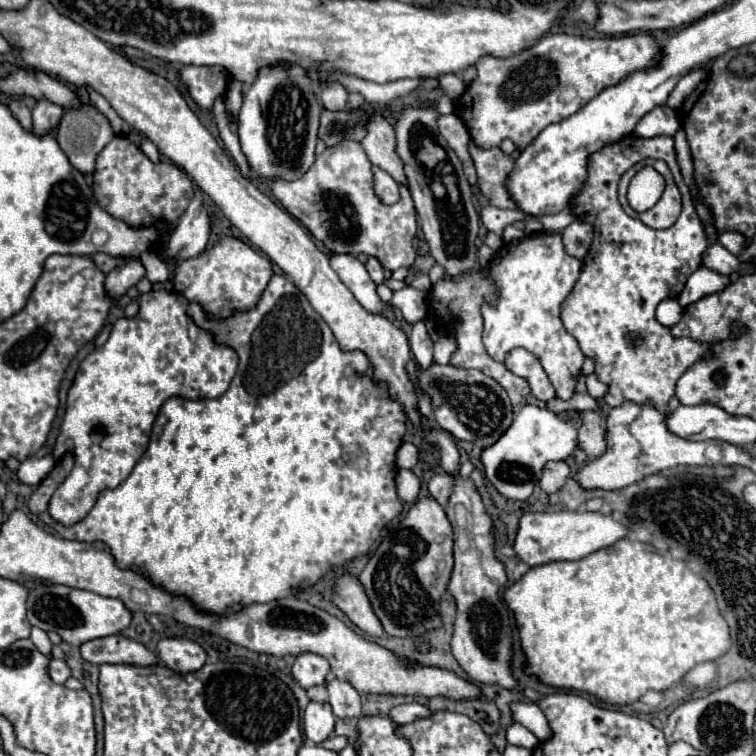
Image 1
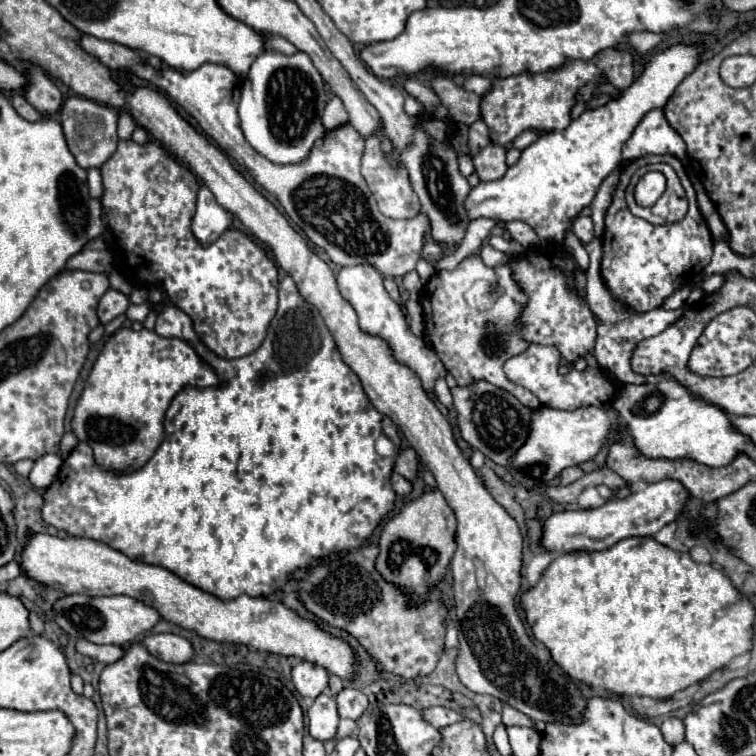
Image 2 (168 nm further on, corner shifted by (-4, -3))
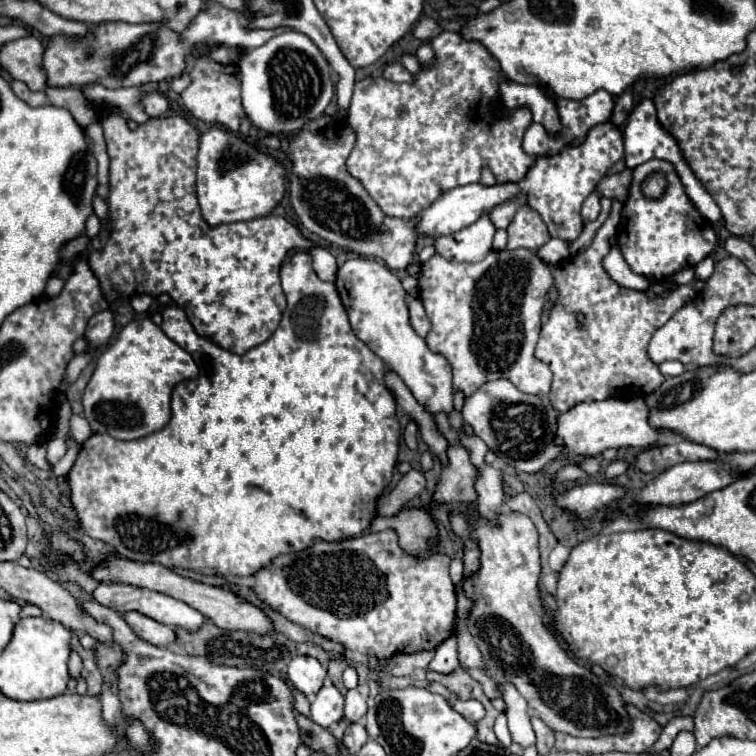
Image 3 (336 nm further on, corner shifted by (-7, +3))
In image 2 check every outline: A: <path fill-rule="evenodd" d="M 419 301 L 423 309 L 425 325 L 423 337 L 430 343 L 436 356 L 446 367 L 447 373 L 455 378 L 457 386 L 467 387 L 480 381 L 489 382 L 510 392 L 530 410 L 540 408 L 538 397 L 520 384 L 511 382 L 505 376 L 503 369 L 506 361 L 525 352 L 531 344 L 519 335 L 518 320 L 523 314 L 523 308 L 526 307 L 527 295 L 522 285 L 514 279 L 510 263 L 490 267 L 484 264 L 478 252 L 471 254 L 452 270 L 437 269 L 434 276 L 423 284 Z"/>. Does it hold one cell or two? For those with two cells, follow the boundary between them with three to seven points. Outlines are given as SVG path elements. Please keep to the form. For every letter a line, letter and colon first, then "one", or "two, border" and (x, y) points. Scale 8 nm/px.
A: one

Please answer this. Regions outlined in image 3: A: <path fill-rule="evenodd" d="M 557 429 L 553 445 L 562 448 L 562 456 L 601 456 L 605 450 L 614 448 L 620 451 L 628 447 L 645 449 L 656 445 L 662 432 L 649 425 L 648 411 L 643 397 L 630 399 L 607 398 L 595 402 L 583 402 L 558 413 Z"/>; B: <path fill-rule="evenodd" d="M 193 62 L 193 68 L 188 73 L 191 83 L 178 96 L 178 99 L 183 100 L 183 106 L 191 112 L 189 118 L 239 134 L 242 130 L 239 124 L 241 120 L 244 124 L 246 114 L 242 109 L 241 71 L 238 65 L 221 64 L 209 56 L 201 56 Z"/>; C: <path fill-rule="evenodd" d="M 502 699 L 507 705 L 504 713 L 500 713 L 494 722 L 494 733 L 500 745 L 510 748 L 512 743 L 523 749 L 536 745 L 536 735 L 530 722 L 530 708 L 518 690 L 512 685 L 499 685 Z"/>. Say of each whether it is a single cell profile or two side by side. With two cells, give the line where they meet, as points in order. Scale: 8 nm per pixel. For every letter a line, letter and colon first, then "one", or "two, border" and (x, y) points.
A: one
B: one
C: two, border (505, 713), (507, 729), (512, 742)

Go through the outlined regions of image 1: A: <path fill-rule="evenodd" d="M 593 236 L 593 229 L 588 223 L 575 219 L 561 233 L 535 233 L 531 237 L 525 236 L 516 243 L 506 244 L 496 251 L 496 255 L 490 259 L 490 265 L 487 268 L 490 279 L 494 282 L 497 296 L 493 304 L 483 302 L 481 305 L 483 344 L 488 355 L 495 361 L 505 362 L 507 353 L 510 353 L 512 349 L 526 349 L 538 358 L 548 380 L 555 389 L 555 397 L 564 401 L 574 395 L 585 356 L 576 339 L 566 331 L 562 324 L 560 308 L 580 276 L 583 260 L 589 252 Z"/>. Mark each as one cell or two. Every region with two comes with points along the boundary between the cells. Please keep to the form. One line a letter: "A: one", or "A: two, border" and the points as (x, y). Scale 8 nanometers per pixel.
A: two, border (560, 233), (565, 252), (582, 260)

